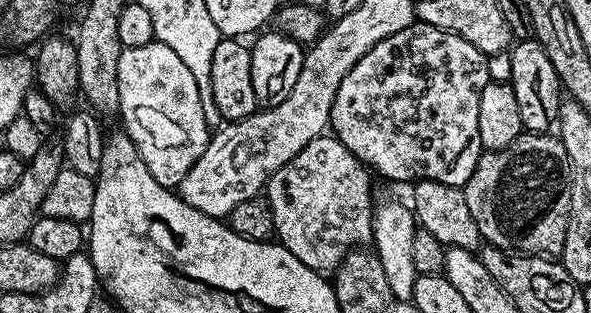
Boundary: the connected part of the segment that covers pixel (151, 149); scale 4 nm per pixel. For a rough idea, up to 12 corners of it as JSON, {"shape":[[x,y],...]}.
{"shape":[[167,44],[117,64],[122,129],[178,187],[209,141],[193,74]]}

